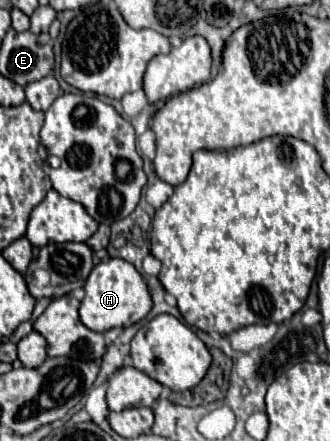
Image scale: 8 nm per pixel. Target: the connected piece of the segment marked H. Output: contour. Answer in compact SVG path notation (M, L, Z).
M110 259L92 269L84 283L84 299L80 305L80 319L92 331L108 331L114 327L130 327L144 319L152 309L152 297L146 281L136 267L124 259Z

